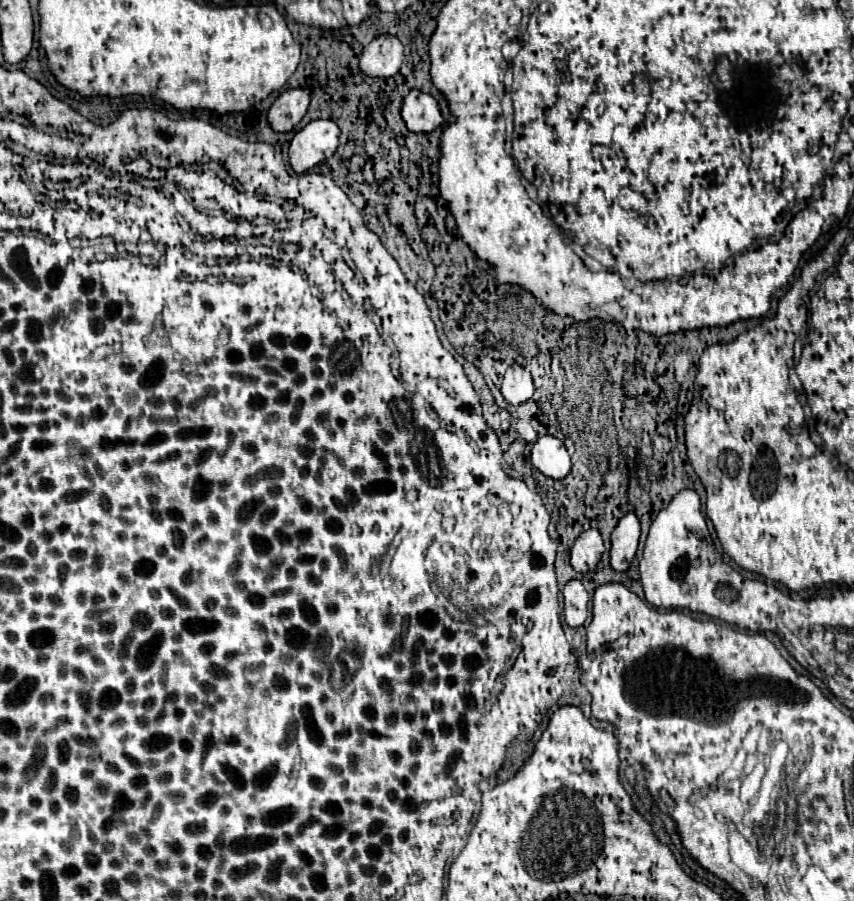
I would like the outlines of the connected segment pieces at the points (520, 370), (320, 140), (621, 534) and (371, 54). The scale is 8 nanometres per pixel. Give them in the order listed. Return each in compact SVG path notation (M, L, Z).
M519 364L509 366L503 378L503 384L501 384L501 394L505 396L505 400L517 406L517 404L531 400L533 392L535 392L535 386L533 386L531 374Z
M313 120L301 128L289 146L289 162L297 174L307 172L325 158L333 156L339 146L339 126L333 120Z
M633 512L625 514L611 534L611 566L617 572L629 568L639 544L639 520Z
M377 36L363 48L361 54L361 70L369 76L389 78L399 72L403 64L403 44L395 36Z

